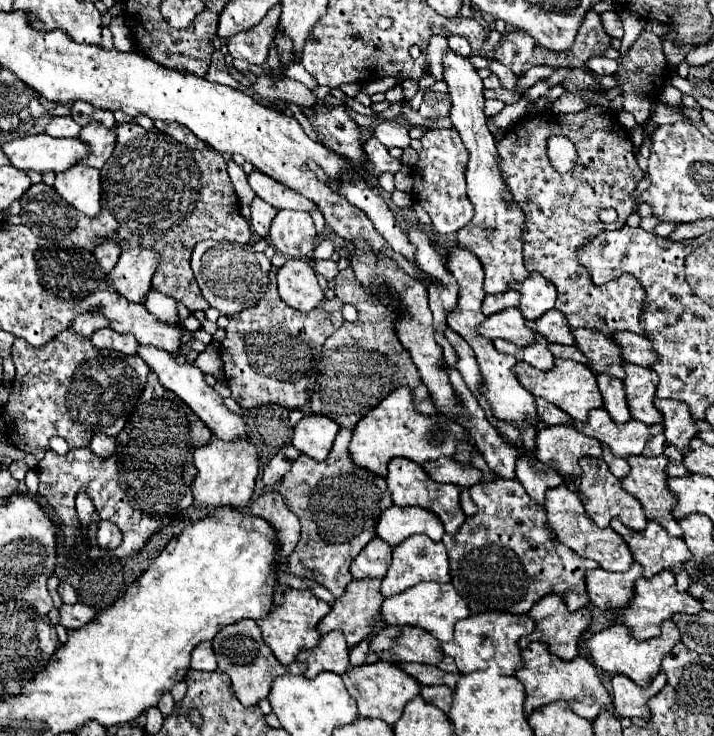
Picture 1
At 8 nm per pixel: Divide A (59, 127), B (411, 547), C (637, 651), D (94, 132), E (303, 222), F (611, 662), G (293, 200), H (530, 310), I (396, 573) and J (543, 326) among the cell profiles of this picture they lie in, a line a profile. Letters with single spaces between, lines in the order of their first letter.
A
B I
C F
D
E
G
H
J

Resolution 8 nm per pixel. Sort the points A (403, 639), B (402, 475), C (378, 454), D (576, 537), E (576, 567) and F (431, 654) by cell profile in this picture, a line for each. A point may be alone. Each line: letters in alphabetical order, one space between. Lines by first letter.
A F
B
C
D
E

